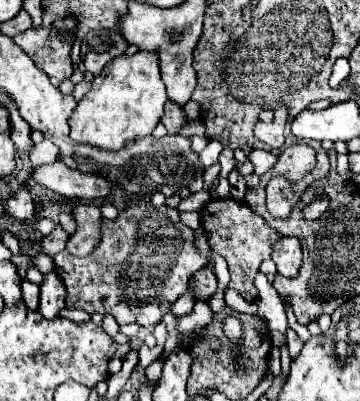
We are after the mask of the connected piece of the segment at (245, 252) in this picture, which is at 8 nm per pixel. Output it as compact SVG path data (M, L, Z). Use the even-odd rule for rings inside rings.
M219 198L207 202L201 210L201 224L211 250L221 254L229 264L229 288L237 290L245 300L255 302L257 288L253 286L253 278L259 272L259 264L271 256L271 244L275 244L275 240L279 240L281 236L267 224L263 224L261 216L251 212L245 202L237 202L233 198Z

